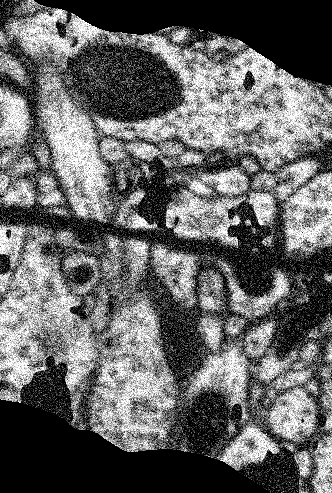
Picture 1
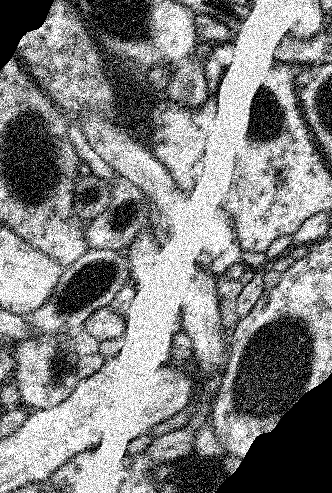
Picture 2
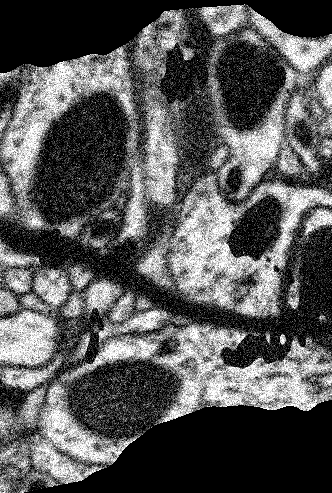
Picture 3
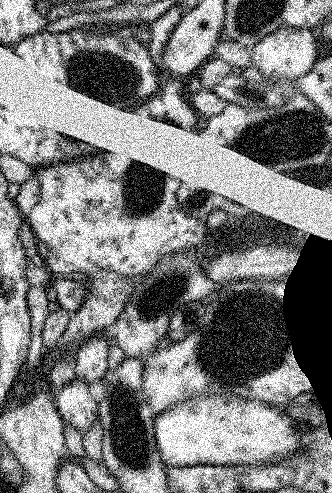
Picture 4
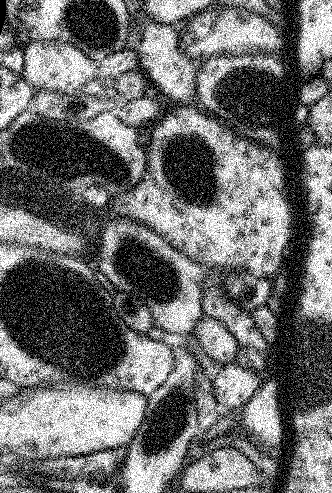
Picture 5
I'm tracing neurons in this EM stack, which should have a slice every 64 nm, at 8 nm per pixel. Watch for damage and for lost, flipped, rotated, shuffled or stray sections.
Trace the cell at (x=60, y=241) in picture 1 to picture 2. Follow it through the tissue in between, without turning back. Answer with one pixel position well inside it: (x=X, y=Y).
(x=111, y=229)

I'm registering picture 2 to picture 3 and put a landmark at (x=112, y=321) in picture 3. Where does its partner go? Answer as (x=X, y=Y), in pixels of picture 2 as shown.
(x=224, y=320)

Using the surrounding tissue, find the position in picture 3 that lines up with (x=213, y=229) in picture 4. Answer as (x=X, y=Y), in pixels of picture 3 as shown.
(x=204, y=164)

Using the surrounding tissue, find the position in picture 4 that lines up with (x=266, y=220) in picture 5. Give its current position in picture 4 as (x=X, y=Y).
(x=67, y=227)

